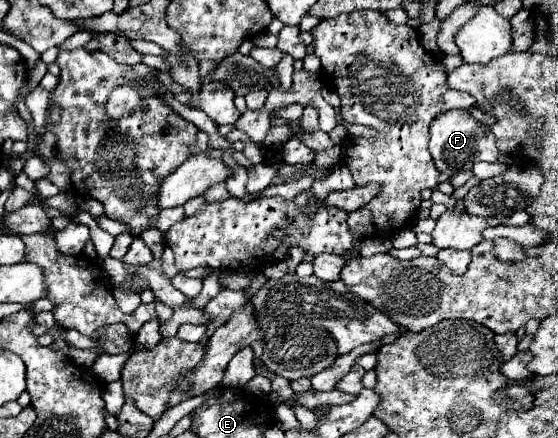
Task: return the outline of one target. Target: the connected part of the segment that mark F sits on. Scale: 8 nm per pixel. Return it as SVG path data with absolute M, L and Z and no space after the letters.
M450 110L450 112L438 114L430 124L428 150L434 158L436 168L450 176L458 174L460 170L472 170L472 166L480 160L496 162L498 158L494 134L484 124L480 124L476 118L472 118L468 110Z

